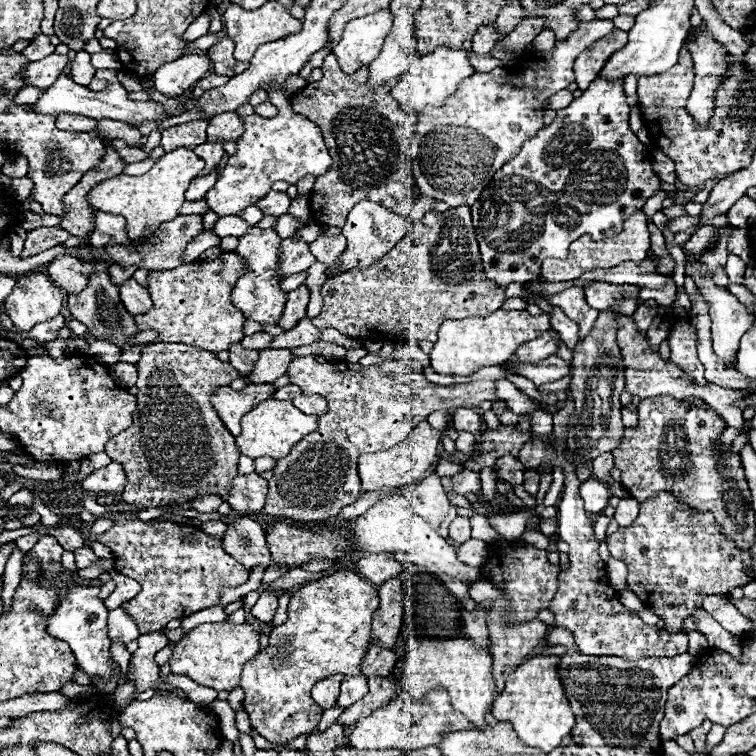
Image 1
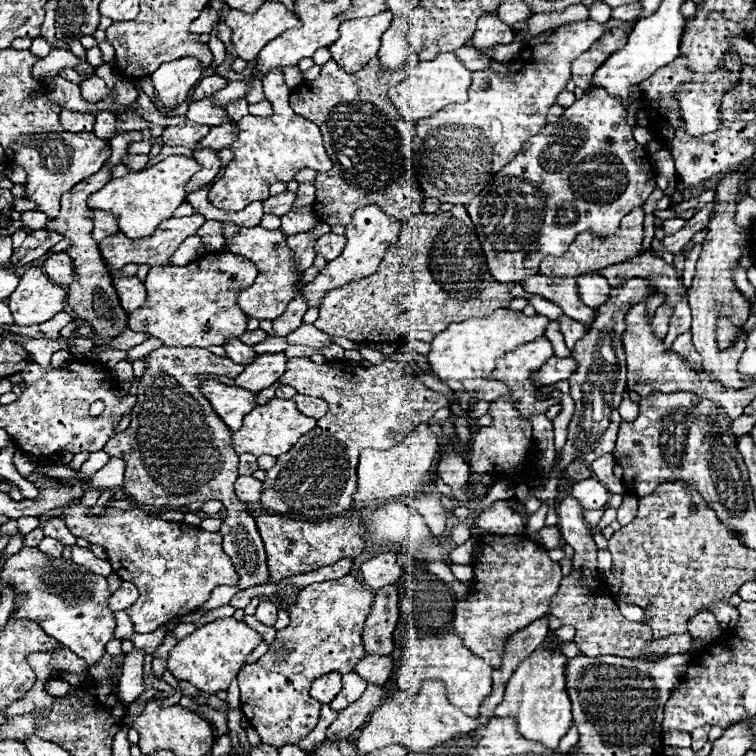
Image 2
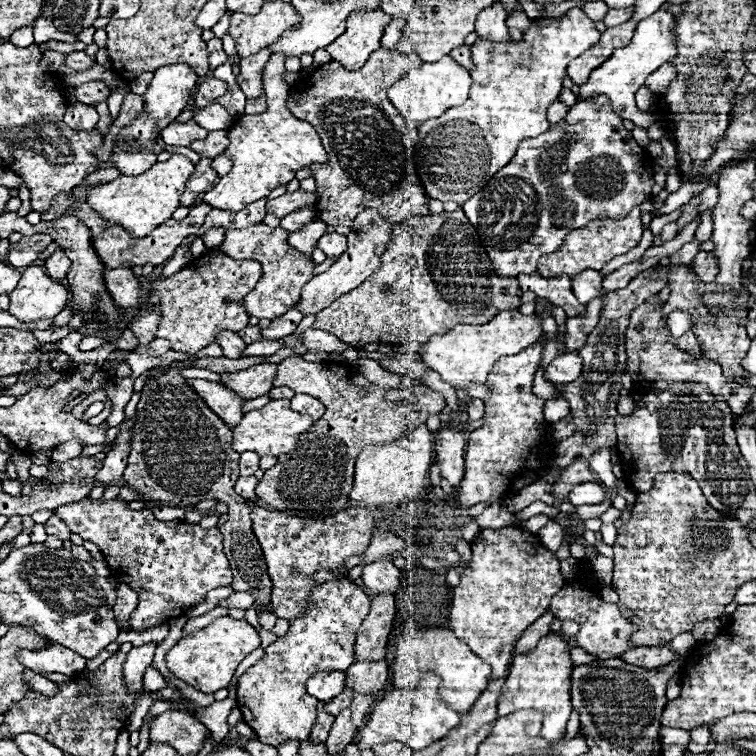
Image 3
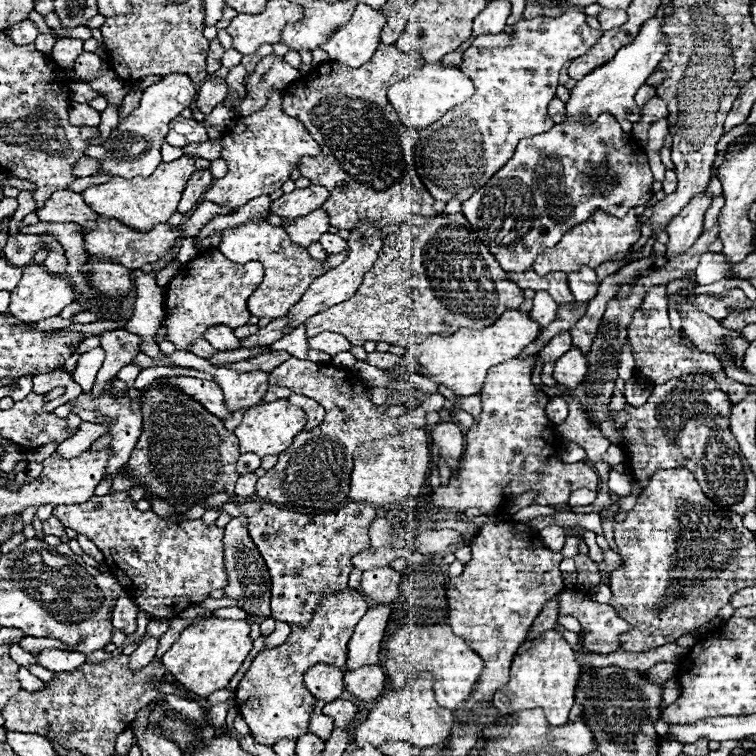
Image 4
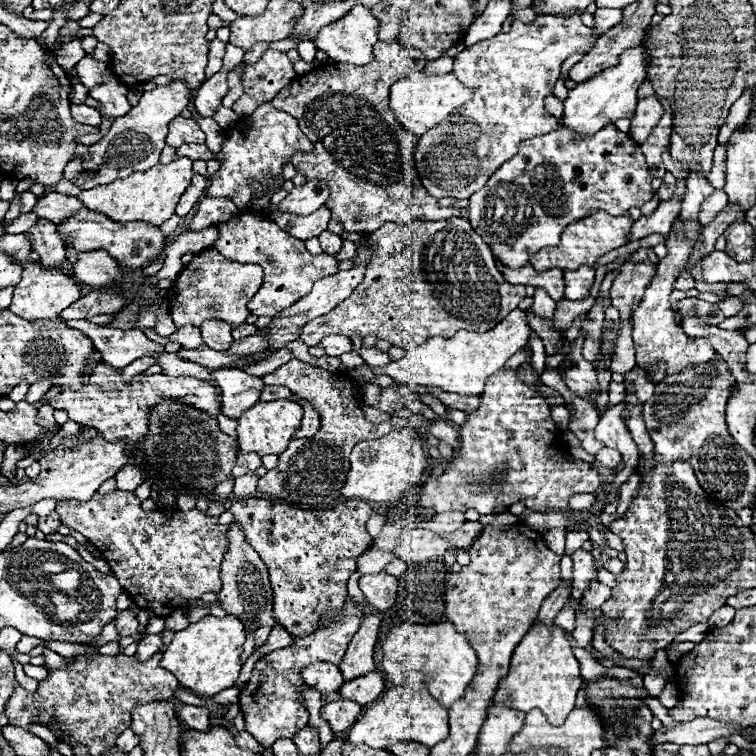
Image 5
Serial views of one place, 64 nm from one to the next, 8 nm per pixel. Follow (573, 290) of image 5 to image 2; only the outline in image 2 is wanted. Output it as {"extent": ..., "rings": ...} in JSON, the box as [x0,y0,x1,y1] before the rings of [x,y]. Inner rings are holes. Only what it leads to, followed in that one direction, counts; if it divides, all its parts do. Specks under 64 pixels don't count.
{"extent":[576,272,612,308],"rings":[[[598,272],[580,274],[580,278],[576,278],[576,286],[578,286],[580,300],[590,308],[602,306],[608,300],[608,292],[612,290],[606,278],[602,278]]]}

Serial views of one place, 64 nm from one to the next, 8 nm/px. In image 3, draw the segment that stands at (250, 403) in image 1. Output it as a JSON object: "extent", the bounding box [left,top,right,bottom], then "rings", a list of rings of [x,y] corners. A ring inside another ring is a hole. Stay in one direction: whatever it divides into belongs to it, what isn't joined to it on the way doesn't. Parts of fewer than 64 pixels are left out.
{"extent":[188,380,244,426],"rings":[[[188,380],[188,386],[192,386],[192,390],[196,390],[196,394],[206,402],[206,406],[228,426],[240,424],[244,400],[236,396],[232,390],[226,390],[220,382],[208,380]]]}

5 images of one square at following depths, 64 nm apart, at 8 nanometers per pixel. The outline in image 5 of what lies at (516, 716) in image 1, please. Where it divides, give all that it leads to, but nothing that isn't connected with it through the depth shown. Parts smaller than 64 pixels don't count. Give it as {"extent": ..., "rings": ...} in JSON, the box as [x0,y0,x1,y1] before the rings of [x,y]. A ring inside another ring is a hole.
{"extent":[500,622,582,724],"rings":[[[534,622],[526,634],[526,638],[520,640],[520,644],[516,646],[516,650],[512,652],[510,658],[510,668],[508,668],[508,678],[504,678],[500,682],[500,688],[510,692],[508,702],[504,702],[506,706],[512,706],[516,710],[532,710],[532,708],[540,708],[544,712],[544,716],[548,718],[550,724],[564,724],[566,716],[572,712],[574,702],[576,702],[576,692],[582,684],[580,678],[580,668],[578,668],[578,660],[572,654],[572,644],[566,638],[566,630],[558,628],[558,626],[544,626],[542,622]]]}

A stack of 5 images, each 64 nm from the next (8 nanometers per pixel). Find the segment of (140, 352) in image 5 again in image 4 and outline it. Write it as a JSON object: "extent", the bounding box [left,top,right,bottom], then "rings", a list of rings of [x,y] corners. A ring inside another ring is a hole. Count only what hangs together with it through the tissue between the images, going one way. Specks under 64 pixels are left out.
{"extent":[29,316,142,396],"rings":[[[54,316],[46,320],[41,320],[40,324],[38,324],[38,322],[29,324],[32,327],[38,328],[38,330],[62,330],[62,328],[66,328],[66,326],[72,326],[74,322],[72,322],[72,320],[64,322],[64,318],[60,318],[60,316]],[[106,330],[102,334],[98,334],[100,338],[100,346],[106,352],[104,364],[98,370],[92,394],[98,396],[102,392],[102,386],[106,380],[114,378],[118,374],[120,368],[128,366],[140,352],[142,352],[142,336],[132,334],[128,330]]]}

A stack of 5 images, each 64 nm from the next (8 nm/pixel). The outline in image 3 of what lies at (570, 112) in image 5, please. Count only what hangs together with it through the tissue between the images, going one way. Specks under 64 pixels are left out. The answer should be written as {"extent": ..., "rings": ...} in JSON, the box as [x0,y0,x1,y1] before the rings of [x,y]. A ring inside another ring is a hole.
{"extent":[576,6,676,128],"rings":[[[668,6],[658,10],[658,12],[654,12],[652,16],[644,18],[636,26],[632,42],[628,46],[624,46],[624,48],[618,48],[612,54],[612,58],[608,58],[602,66],[592,70],[592,74],[586,80],[586,84],[580,86],[580,92],[576,96],[578,102],[582,102],[584,98],[598,98],[600,94],[604,94],[610,100],[610,104],[616,110],[616,114],[620,114],[620,118],[632,120],[636,126],[650,128],[656,122],[656,118],[652,114],[640,112],[636,108],[634,94],[636,94],[636,90],[640,86],[644,86],[644,80],[654,70],[658,70],[664,62],[670,62],[676,56],[676,40],[674,40],[674,34],[672,34],[672,26],[674,26],[674,14],[668,12]]]}

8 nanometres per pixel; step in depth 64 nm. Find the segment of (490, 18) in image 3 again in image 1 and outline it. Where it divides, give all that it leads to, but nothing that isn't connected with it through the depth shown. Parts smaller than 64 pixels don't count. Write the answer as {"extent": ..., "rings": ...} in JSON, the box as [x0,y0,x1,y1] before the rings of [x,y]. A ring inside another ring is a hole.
{"extent":[472,24,506,54],"rings":[[[484,24],[478,28],[478,32],[472,38],[472,50],[476,50],[476,54],[490,54],[490,50],[494,48],[494,44],[498,44],[500,40],[504,40],[506,34],[496,30],[496,24]]]}

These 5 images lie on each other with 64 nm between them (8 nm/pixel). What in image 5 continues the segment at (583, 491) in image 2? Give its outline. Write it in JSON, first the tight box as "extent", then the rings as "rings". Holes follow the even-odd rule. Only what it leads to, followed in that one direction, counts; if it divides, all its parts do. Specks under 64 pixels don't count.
{"extent":[572,494,598,510],"rings":[[[576,494],[572,500],[572,510],[582,510],[582,508],[590,508],[592,504],[598,502],[597,495],[592,494]]]}

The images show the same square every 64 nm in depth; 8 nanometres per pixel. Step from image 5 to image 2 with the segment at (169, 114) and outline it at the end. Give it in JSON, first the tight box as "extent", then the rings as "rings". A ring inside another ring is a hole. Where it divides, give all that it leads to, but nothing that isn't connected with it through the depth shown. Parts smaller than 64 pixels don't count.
{"extent":[122,58,202,172],"rings":[[[180,58],[180,60],[174,60],[174,62],[166,62],[164,66],[160,66],[154,74],[152,74],[152,84],[154,84],[154,94],[156,94],[156,100],[154,102],[154,108],[160,110],[160,114],[168,116],[166,110],[172,110],[176,106],[180,106],[182,102],[188,100],[190,92],[194,90],[196,82],[202,78],[202,70],[200,70],[200,62],[196,58]],[[128,154],[124,160],[122,160],[122,164],[130,170],[130,172],[138,172],[138,170],[144,170],[144,166],[150,162],[150,156],[148,154],[136,154],[136,156],[132,156],[132,154]]]}

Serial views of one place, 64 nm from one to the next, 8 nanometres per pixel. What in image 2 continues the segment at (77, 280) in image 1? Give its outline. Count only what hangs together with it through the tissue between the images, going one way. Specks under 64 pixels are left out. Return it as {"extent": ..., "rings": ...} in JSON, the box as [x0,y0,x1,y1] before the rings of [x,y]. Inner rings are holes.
{"extent":[44,252,76,286],"rings":[[[66,252],[50,254],[50,258],[44,264],[44,270],[60,286],[66,286],[66,284],[70,284],[70,282],[76,280],[76,274],[72,270],[72,260],[70,260],[70,256]]]}

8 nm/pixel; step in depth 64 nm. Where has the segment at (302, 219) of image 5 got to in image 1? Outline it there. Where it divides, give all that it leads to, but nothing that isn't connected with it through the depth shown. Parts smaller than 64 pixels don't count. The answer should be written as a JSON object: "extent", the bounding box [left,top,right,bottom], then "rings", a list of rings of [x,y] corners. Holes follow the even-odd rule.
{"extent":[280,238,316,276],"rings":[[[286,238],[282,240],[282,258],[280,258],[280,274],[282,276],[292,276],[298,272],[308,270],[316,258],[310,254],[310,244],[296,240],[296,238]]]}

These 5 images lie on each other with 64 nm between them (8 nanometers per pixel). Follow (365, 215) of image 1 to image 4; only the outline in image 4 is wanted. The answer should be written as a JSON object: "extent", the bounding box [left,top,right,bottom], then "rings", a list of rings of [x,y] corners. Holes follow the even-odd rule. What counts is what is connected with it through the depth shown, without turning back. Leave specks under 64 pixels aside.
{"extent":[286,222,382,334],"rings":[[[360,222],[360,226],[356,226],[356,228],[350,232],[348,246],[350,246],[348,258],[346,258],[340,266],[336,266],[336,268],[332,268],[330,272],[326,272],[324,276],[316,278],[316,280],[310,284],[308,292],[292,306],[292,310],[288,310],[288,314],[286,314],[286,316],[288,316],[288,326],[290,326],[288,334],[290,334],[294,328],[298,328],[304,320],[308,320],[312,314],[320,314],[320,312],[328,310],[330,306],[348,300],[348,298],[358,290],[364,274],[374,266],[374,262],[376,262],[376,258],[378,258],[378,252],[380,252],[380,248],[382,248],[380,228],[378,228],[378,226],[372,226],[370,222]]]}

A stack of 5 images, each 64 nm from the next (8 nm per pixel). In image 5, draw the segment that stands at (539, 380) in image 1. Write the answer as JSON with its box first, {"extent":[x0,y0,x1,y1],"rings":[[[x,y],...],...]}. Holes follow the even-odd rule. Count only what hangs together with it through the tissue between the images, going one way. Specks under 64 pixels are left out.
{"extent":[562,334,600,400],"rings":[[[580,334],[574,342],[572,342],[572,348],[570,348],[570,354],[566,356],[566,360],[574,360],[576,366],[574,368],[566,368],[562,370],[562,378],[564,382],[568,384],[568,388],[582,400],[588,400],[592,398],[594,394],[600,392],[600,384],[598,384],[598,378],[596,378],[596,372],[594,372],[594,366],[590,362],[586,362],[582,358],[582,342],[584,342],[584,334]]]}

